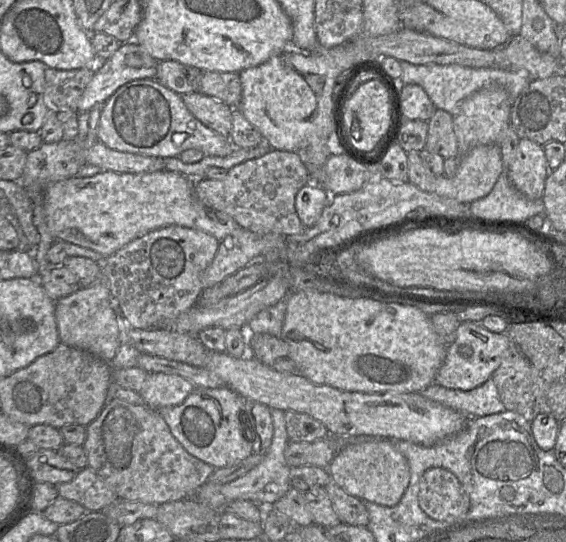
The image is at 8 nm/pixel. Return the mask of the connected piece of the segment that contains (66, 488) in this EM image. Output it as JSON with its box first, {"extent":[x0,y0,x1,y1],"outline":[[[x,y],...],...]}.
{"extent":[57,467,118,512],"outline":[[[89,467],[81,469],[69,482],[57,485],[60,497],[82,505],[87,512],[101,511],[118,497]]]}

